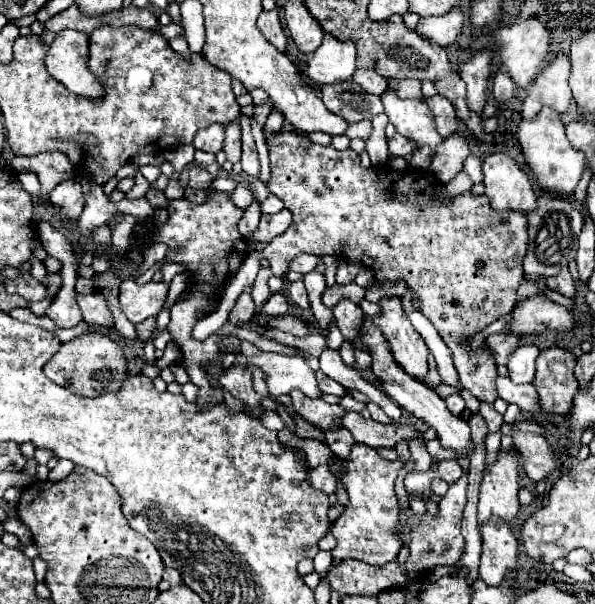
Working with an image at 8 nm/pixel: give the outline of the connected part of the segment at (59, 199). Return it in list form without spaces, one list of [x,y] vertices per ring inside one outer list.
[[[63,180],[55,186],[55,190],[49,196],[51,206],[59,210],[61,216],[65,218],[79,218],[79,214],[83,212],[85,206],[85,198],[81,192],[81,184],[79,180]]]

